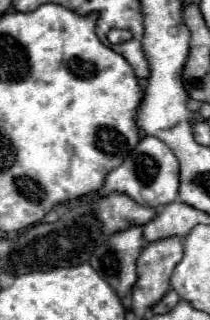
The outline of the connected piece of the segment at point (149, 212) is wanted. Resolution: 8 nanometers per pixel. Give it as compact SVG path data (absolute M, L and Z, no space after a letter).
M111 193L105 199L99 199L95 203L95 213L99 221L103 223L105 233L117 233L125 231L125 227L145 225L149 219L155 219L157 211L151 207L143 207L135 203L131 197L121 193Z

